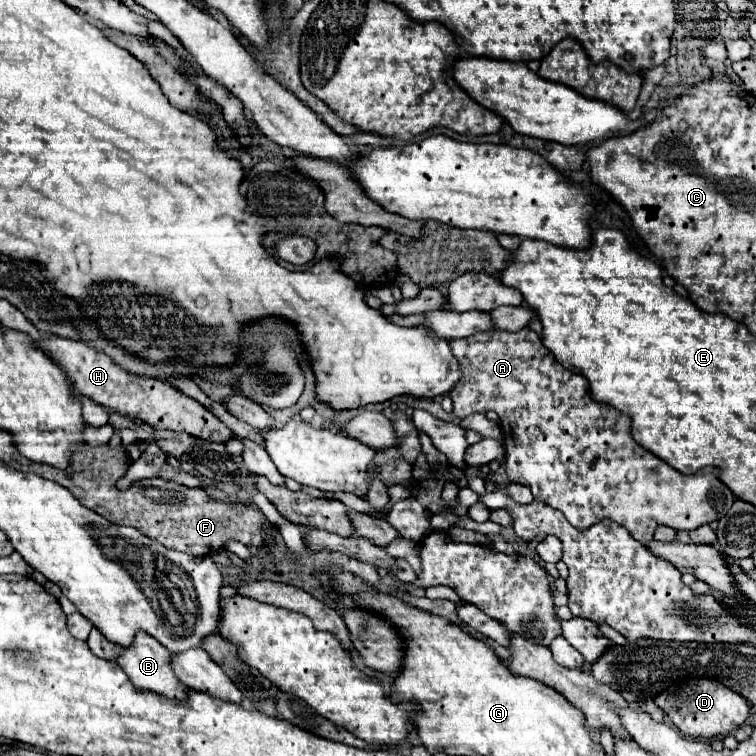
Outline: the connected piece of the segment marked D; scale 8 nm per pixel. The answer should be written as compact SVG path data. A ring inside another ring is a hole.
M712 680L688 682L688 686L682 688L678 694L662 692L654 698L654 702L664 710L664 714L670 718L670 722L684 736L692 736L692 738L728 736L732 730L740 728L750 714L750 704L746 702L746 698L738 696L730 688L726 688L718 682L712 682Z

